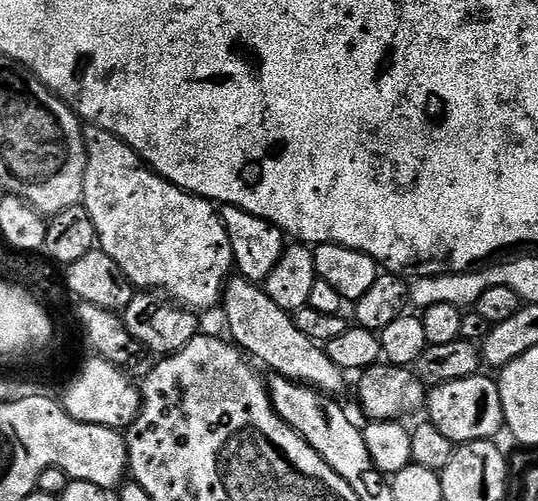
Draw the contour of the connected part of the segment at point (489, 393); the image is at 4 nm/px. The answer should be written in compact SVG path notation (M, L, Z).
M486 373L432 386L425 399L426 411L429 422L457 445L478 439L494 440L495 434L499 430L502 432L505 427L498 382L492 376L490 379Z

